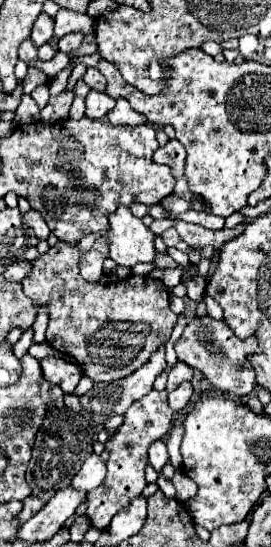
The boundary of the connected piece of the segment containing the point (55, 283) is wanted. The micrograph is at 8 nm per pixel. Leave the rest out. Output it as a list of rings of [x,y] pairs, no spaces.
[[[95,235],[83,237],[79,245],[71,245],[65,241],[57,241],[45,255],[39,255],[33,261],[33,271],[29,277],[21,281],[25,293],[37,305],[49,305],[49,327],[47,327],[47,343],[61,353],[67,353],[77,359],[83,373],[93,381],[115,381],[139,369],[153,349],[161,347],[177,323],[177,315],[169,309],[169,293],[161,281],[153,281],[151,277],[137,277],[129,275],[127,279],[119,279],[117,283],[101,285],[101,283],[87,283],[79,275],[79,261],[83,253],[87,253],[87,243],[93,243]]]

